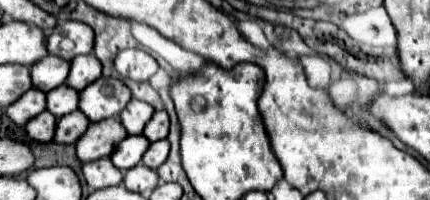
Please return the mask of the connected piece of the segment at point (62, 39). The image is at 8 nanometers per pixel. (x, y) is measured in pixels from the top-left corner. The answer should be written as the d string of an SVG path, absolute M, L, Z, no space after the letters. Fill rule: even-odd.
M65 20L57 22L53 32L45 36L45 44L49 54L59 56L63 60L73 60L79 54L93 52L93 32L83 22Z

